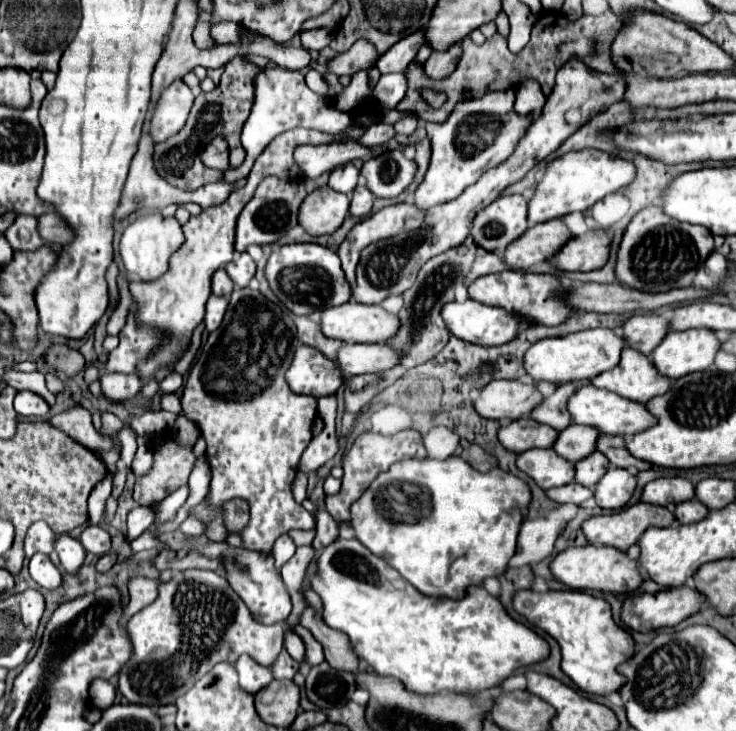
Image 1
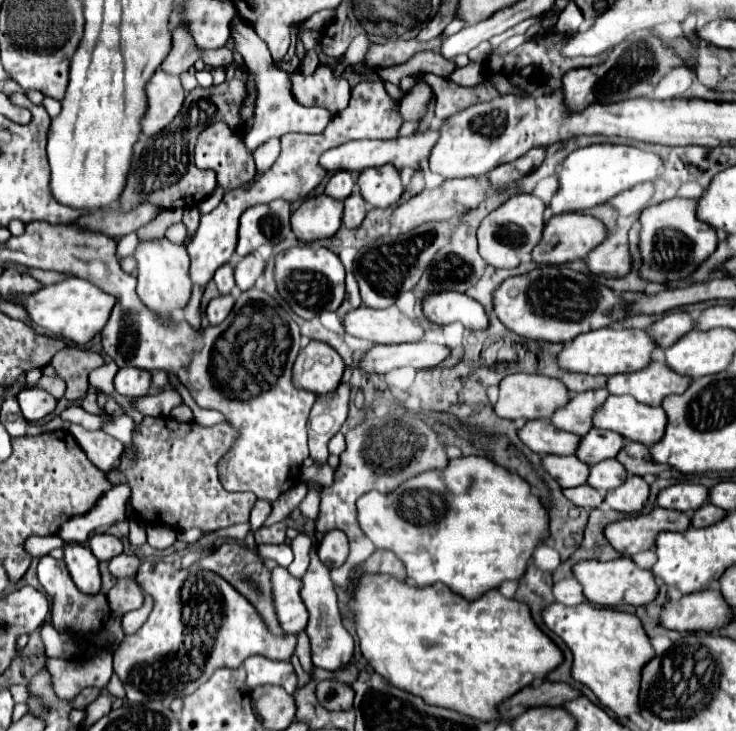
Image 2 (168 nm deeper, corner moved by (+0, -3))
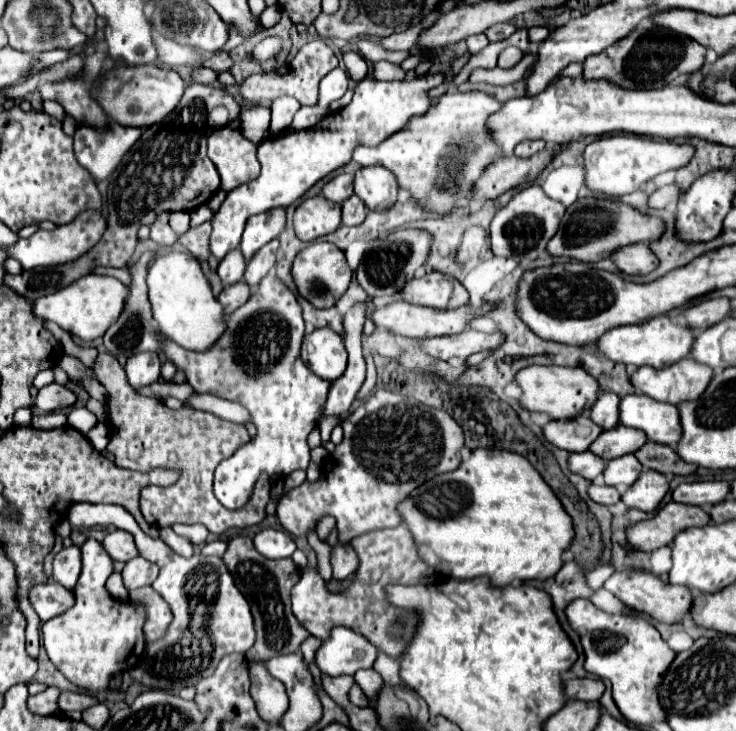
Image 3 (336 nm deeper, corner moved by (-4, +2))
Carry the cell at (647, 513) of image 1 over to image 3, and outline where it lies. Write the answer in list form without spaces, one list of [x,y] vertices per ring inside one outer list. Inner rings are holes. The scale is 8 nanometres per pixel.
[[[668,502],[654,518],[638,522],[626,530],[628,542],[636,550],[652,552],[662,546],[670,546],[676,534],[692,526],[706,526],[710,516],[700,506],[686,506],[678,502]]]

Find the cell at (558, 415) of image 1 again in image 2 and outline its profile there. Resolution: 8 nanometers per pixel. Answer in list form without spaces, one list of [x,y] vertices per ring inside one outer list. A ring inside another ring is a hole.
[[[592,389],[588,393],[576,393],[574,397],[570,397],[570,401],[564,407],[556,409],[550,421],[556,429],[584,435],[592,427],[592,413],[600,407],[600,403],[608,395],[610,393],[606,389]]]

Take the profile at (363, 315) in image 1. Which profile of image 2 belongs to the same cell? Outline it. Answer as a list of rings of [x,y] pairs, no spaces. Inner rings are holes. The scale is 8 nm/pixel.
[[[362,305],[344,315],[342,329],[346,335],[372,343],[408,343],[424,337],[424,329],[396,307],[368,309]]]

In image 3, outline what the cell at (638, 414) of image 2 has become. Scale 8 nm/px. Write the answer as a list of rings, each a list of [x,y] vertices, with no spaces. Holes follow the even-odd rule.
[[[644,394],[624,396],[620,402],[620,424],[644,430],[648,440],[676,446],[682,436],[678,406],[652,400]]]

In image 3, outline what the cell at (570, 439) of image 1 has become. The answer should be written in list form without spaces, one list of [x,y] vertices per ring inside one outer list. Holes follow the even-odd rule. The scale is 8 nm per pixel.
[[[618,426],[612,430],[604,430],[592,444],[590,452],[598,454],[600,458],[604,458],[608,462],[612,458],[620,458],[622,454],[634,454],[636,448],[642,448],[642,444],[646,440],[648,438],[644,436],[644,432],[640,432],[636,428]]]

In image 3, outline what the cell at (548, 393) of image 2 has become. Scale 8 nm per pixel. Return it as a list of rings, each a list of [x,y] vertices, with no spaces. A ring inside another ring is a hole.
[[[528,366],[518,372],[516,380],[524,390],[520,404],[530,412],[548,412],[554,420],[568,420],[584,414],[596,402],[600,394],[600,386],[594,376],[588,376],[584,368],[568,368],[568,366]]]

